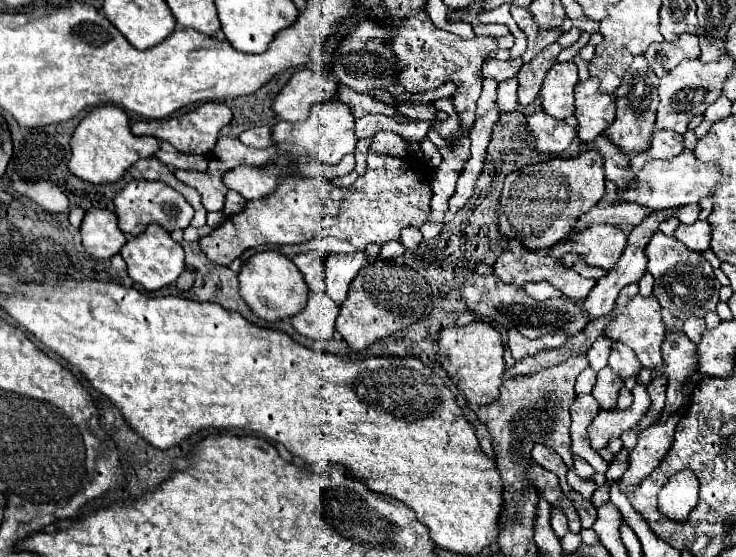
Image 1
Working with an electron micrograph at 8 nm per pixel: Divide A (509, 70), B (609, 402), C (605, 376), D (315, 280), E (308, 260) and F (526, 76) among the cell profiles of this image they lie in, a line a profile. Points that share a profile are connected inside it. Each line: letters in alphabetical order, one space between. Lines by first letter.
A
B C
D E
F

